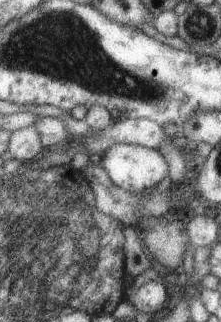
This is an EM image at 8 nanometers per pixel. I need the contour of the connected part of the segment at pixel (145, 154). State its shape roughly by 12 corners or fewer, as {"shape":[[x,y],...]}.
{"shape":[[114,143],[96,159],[113,185],[131,193],[168,173],[158,150]]}

